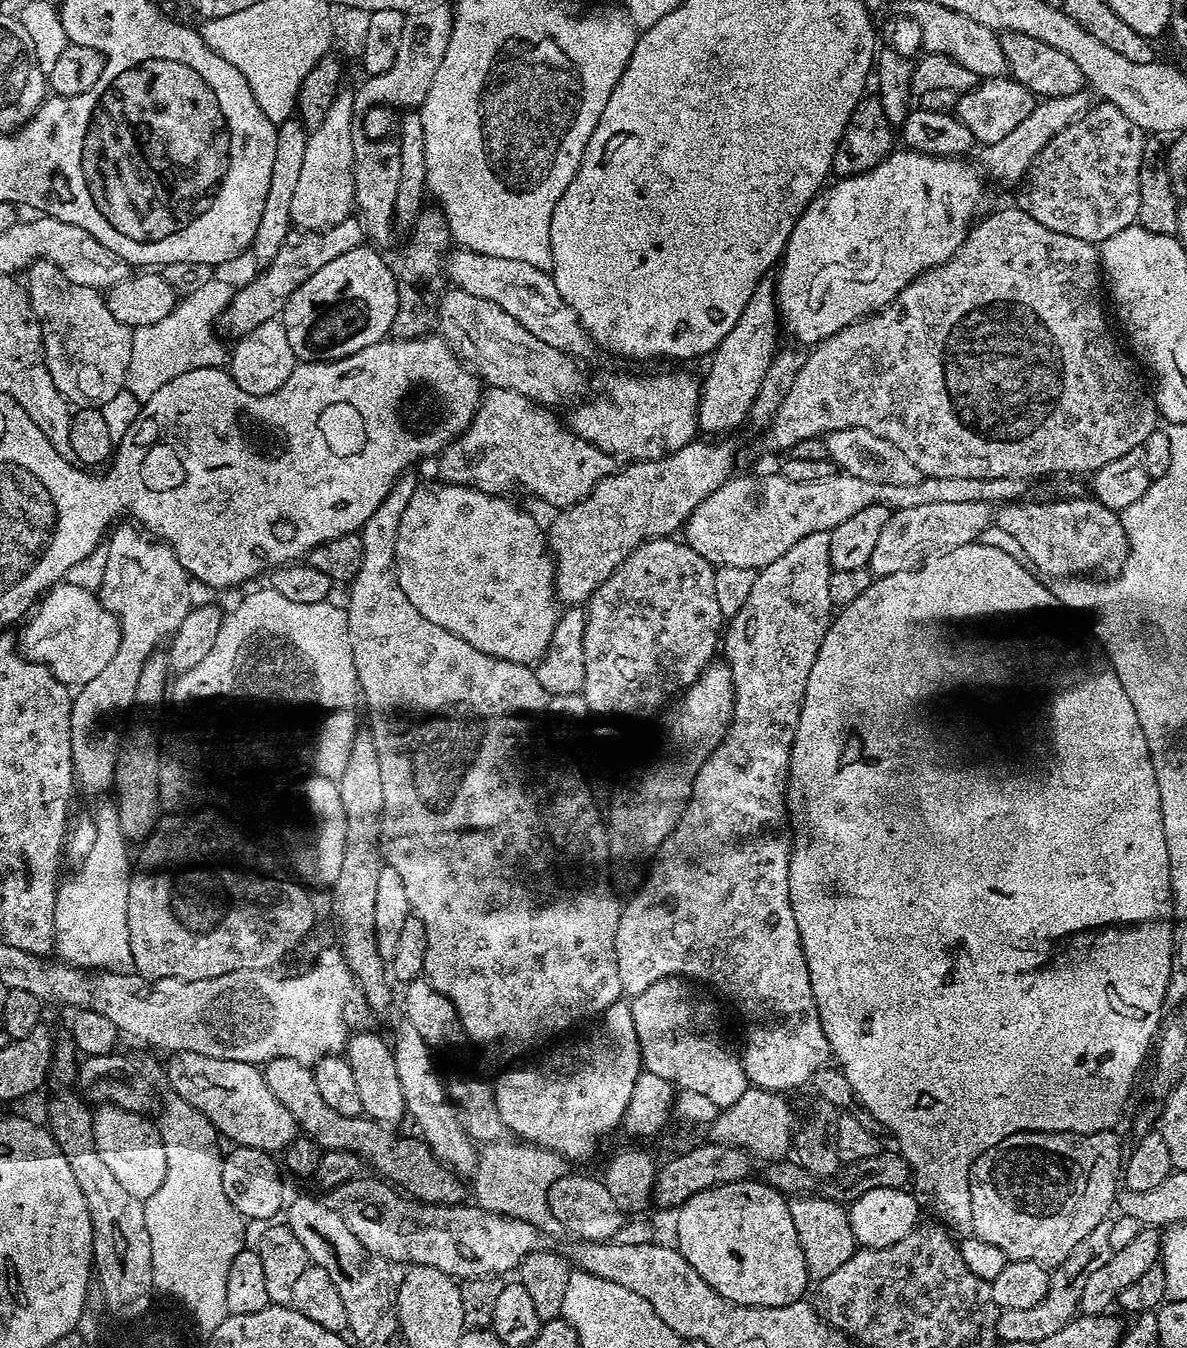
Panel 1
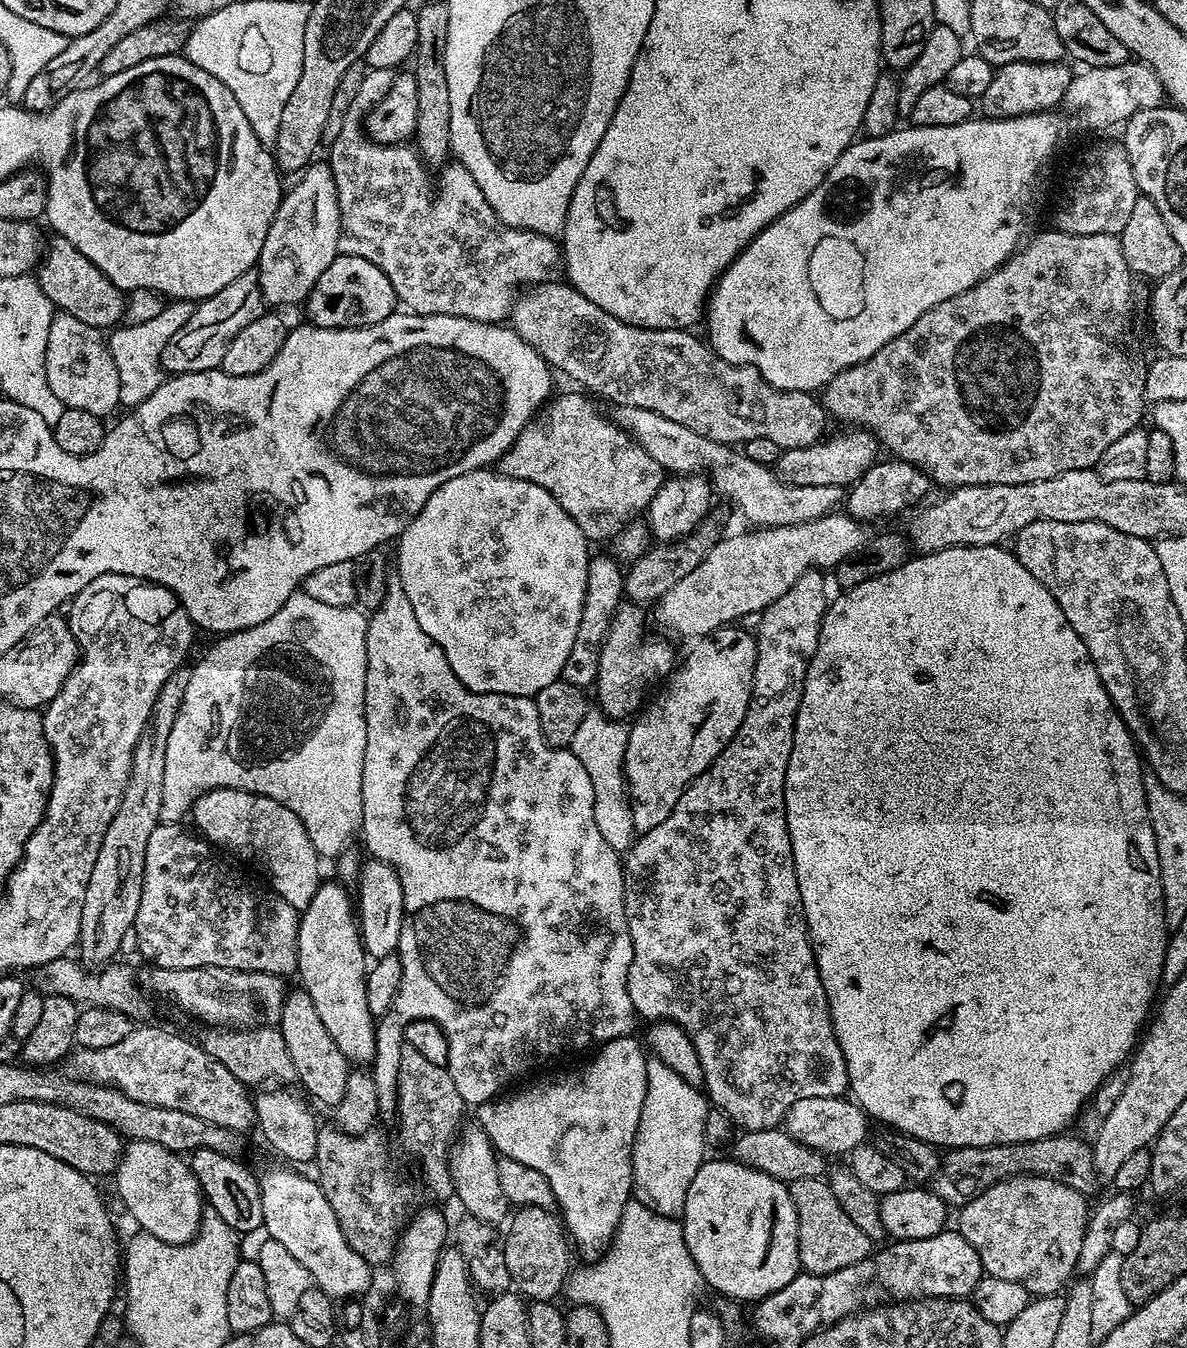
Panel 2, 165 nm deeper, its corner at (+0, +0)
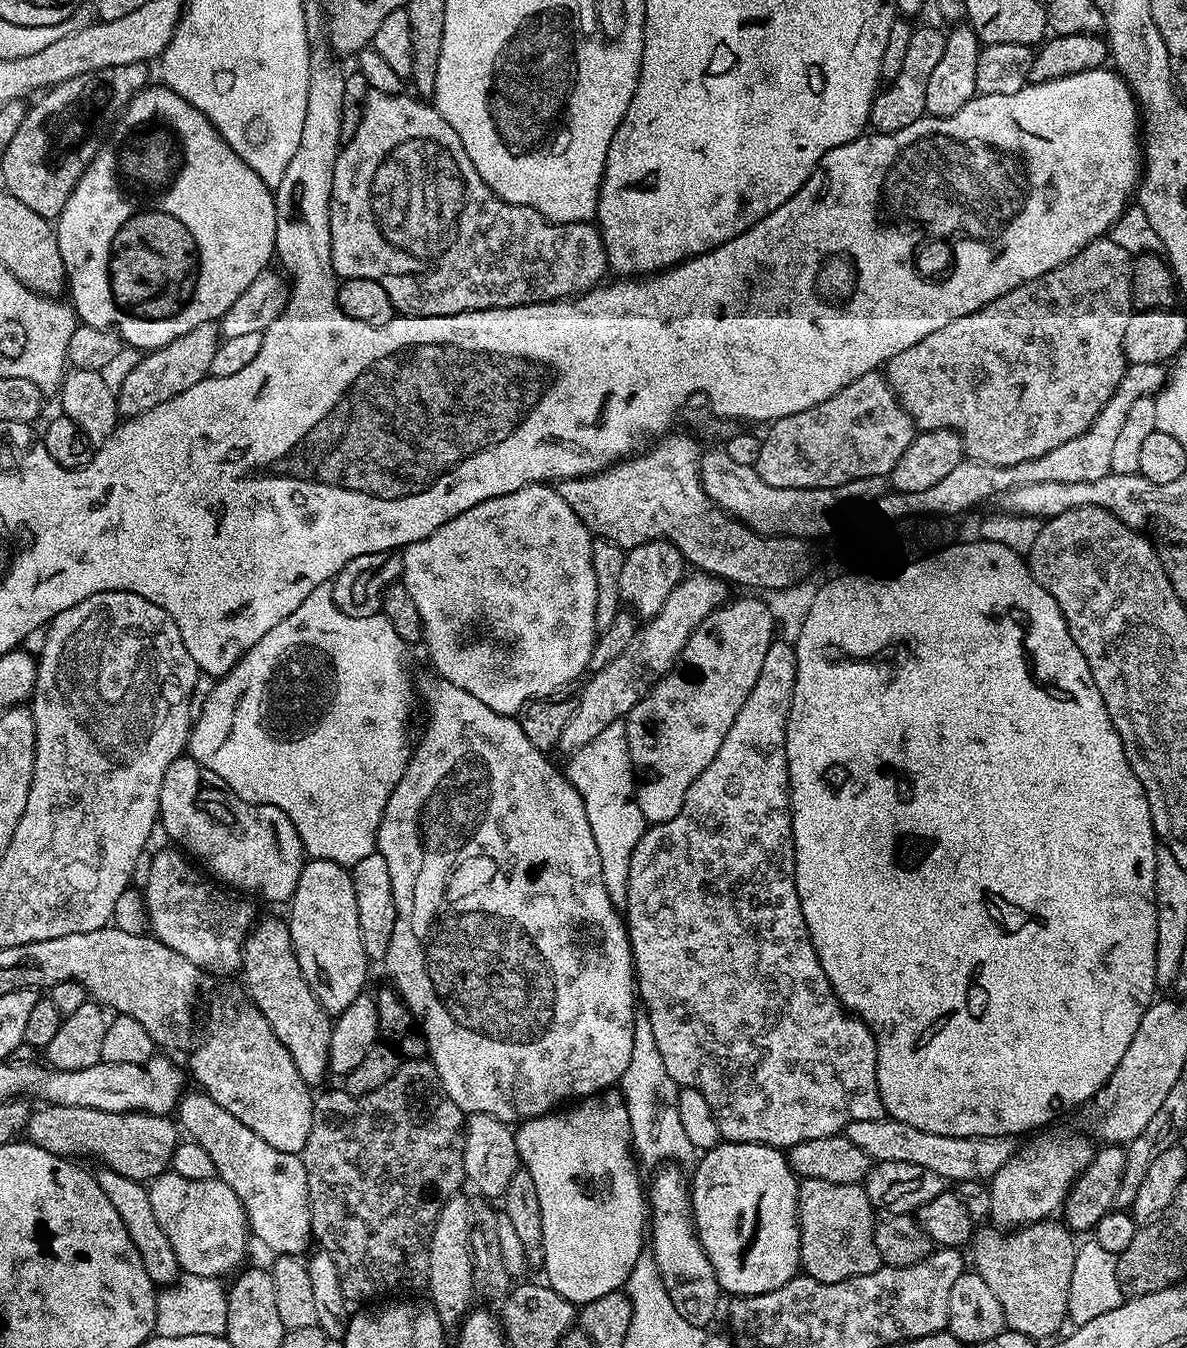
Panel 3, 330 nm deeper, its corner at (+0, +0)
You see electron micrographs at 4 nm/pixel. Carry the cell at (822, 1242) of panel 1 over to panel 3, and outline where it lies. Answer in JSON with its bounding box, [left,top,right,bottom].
[798,1179,882,1284]

